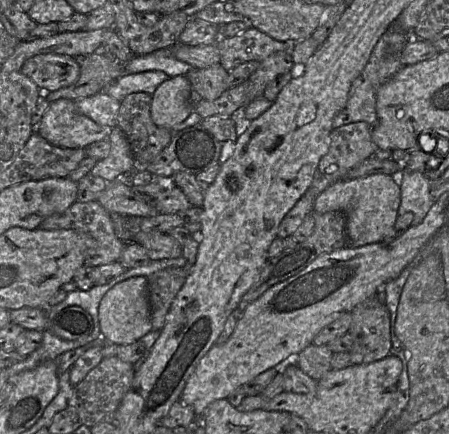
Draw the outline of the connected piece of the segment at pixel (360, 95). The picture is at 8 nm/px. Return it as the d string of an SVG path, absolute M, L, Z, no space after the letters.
M396 22L391 24L380 40L377 41L360 75L353 81L345 107L333 119L334 129L353 122L366 122L370 126L378 122L376 111L377 90L403 67L400 56L410 37L412 37L411 33L401 29Z

